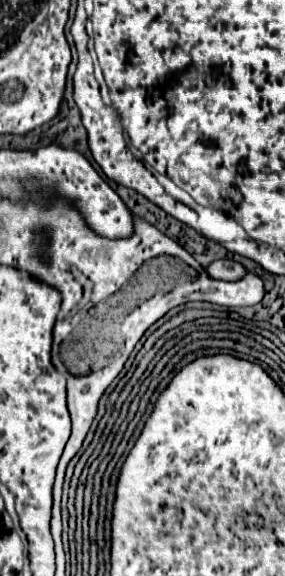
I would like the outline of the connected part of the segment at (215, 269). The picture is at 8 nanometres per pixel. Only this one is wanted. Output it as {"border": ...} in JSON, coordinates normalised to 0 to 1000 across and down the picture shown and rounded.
{"border":[[[758,451],[723,465],[723,472],[765,486],[842,486],[870,476],[870,469],[821,451]]]}

